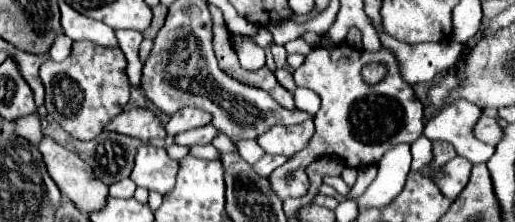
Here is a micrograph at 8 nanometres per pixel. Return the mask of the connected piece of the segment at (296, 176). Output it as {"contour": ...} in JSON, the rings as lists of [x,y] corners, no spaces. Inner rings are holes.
{"contour":[[[337,44],[333,48],[313,48],[305,62],[293,72],[297,86],[305,86],[319,94],[321,108],[315,114],[315,134],[311,142],[297,152],[283,166],[275,168],[269,176],[271,190],[281,198],[299,198],[305,196],[309,188],[309,180],[305,168],[323,156],[337,156],[349,168],[361,168],[369,164],[377,164],[381,156],[397,146],[397,144],[413,144],[417,140],[417,116],[423,116],[423,104],[411,90],[411,86],[399,76],[399,64],[395,54],[389,48],[381,48],[379,52],[367,52],[361,48],[353,48],[349,44]],[[367,62],[385,62],[389,74],[377,86],[367,86],[361,80],[361,68]],[[285,174],[291,174],[291,180],[285,180]]]}

